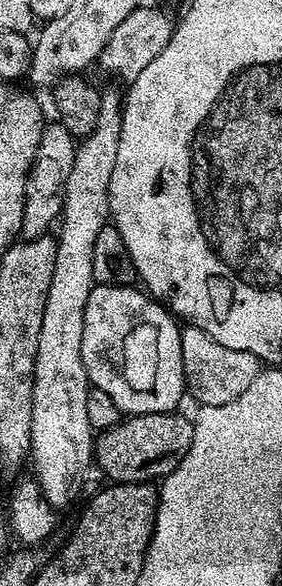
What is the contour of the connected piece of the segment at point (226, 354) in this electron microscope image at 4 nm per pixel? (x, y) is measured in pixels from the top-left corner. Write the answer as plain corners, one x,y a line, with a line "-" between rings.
188,325
181,327
181,344
183,345
183,373
185,374
185,389
191,396
193,395
194,404
210,407
211,405
227,405
227,401
235,401
235,397
243,397
243,392
251,386
251,381
263,370
263,364
251,353
243,353
243,349
227,349
227,345
219,345
203,329
190,327

